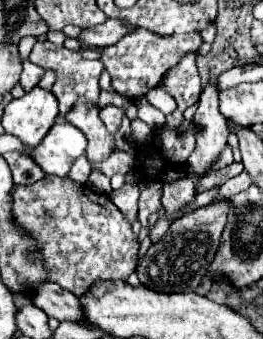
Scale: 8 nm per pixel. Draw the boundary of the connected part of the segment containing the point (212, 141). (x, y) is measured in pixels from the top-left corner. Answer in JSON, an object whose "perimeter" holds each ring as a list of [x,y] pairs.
{"perimeter":[[[215,80],[207,82],[199,98],[199,108],[195,112],[195,124],[201,128],[197,146],[187,160],[187,170],[205,172],[219,156],[227,144],[227,118],[219,110],[219,90],[215,90]]]}

